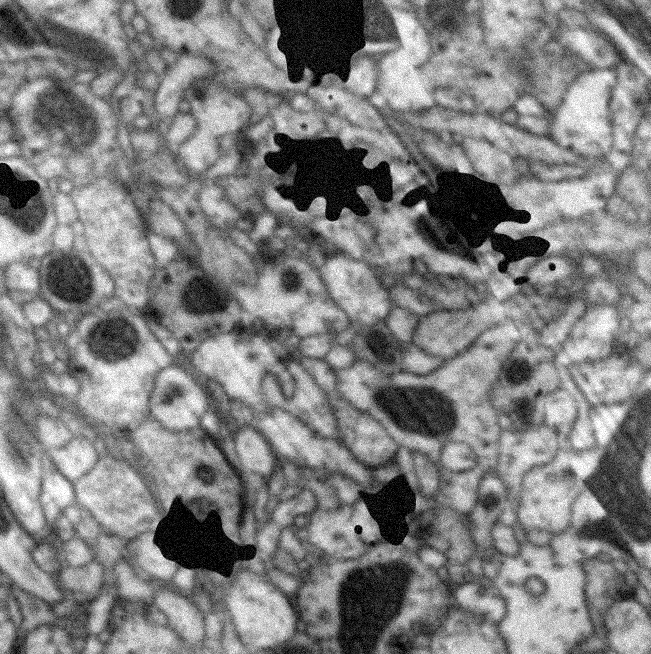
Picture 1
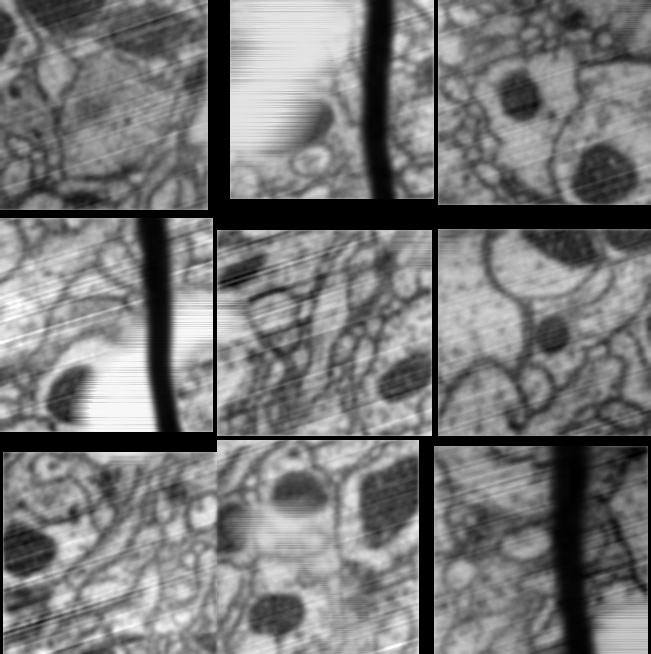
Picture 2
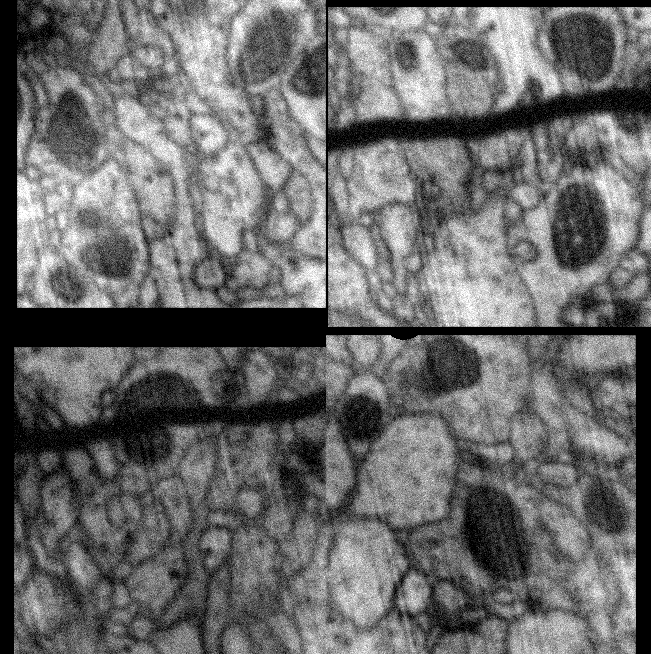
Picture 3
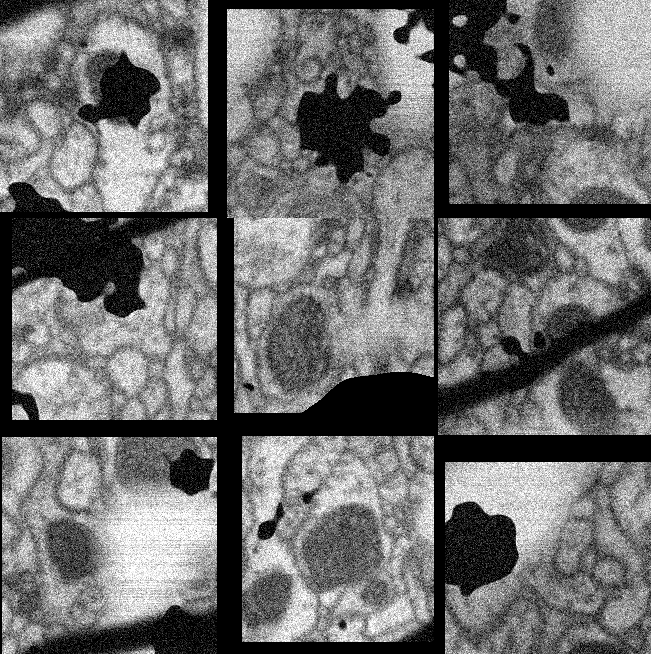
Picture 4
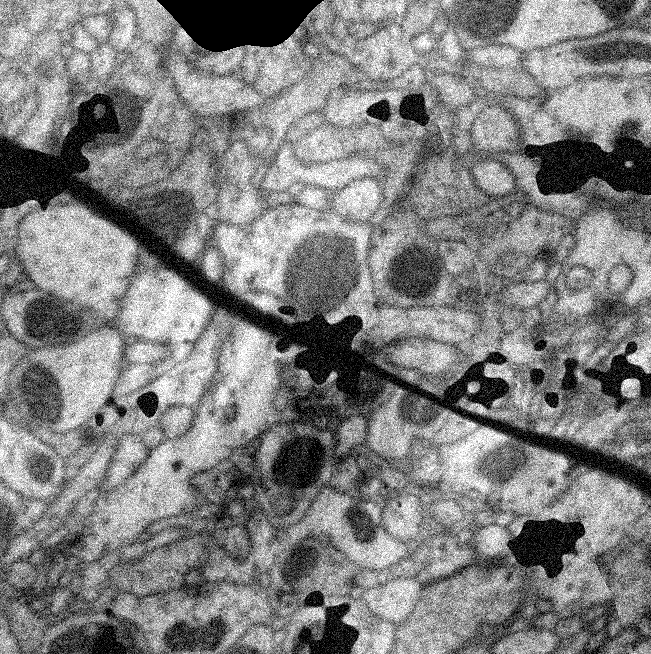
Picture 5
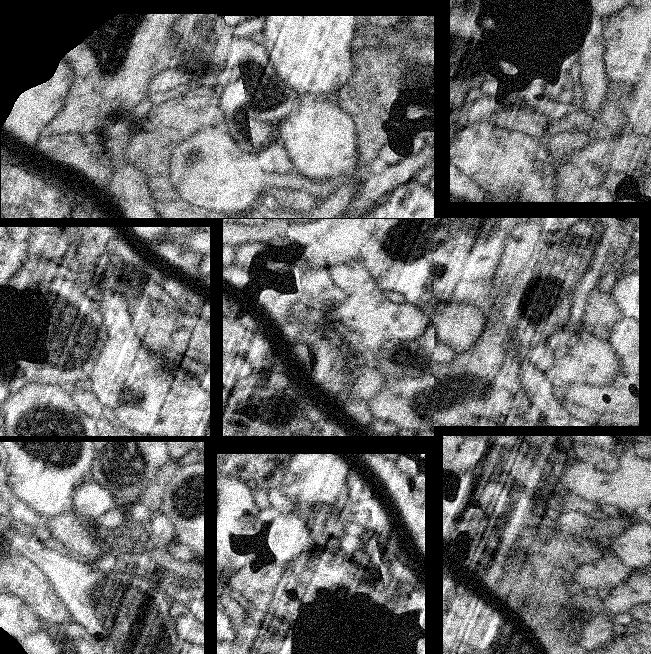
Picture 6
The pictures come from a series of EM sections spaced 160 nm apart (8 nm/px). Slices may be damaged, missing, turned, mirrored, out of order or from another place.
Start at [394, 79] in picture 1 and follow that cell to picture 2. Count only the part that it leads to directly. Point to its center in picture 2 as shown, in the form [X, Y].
[483, 416]

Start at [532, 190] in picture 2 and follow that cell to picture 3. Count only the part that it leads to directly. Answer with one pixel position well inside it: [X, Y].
[592, 218]

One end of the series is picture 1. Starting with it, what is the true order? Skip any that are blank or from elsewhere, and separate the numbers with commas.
1, 6, 5, 3, 4, 2

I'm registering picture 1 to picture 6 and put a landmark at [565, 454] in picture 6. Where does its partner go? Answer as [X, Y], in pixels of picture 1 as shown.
[462, 495]

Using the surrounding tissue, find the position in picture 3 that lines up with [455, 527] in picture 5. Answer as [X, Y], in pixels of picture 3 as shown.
[517, 160]

